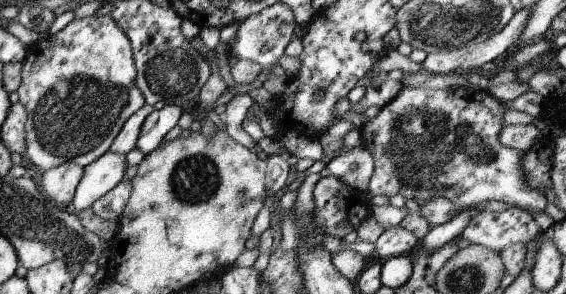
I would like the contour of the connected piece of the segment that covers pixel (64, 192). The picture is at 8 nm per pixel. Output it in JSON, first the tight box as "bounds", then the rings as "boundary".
{"bounds":[40,160,82,206],"boundary":[[[66,160],[42,173],[40,188],[43,188],[43,192],[54,204],[67,206],[73,198],[77,183],[81,180],[82,172],[82,166]]]}

